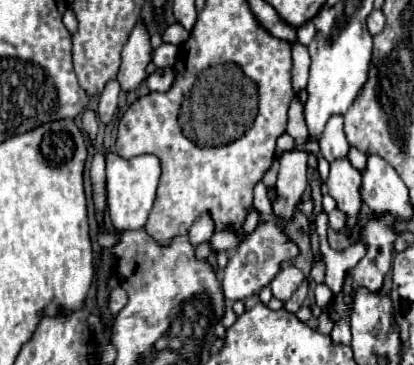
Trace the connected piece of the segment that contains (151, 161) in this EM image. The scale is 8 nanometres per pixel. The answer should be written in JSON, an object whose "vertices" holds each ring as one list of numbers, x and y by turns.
{"vertices":[[116,153,106,155,106,203,108,217,118,231,136,231,146,225,150,209,156,199,156,185,160,179,160,161,154,155,140,155,120,159]]}

